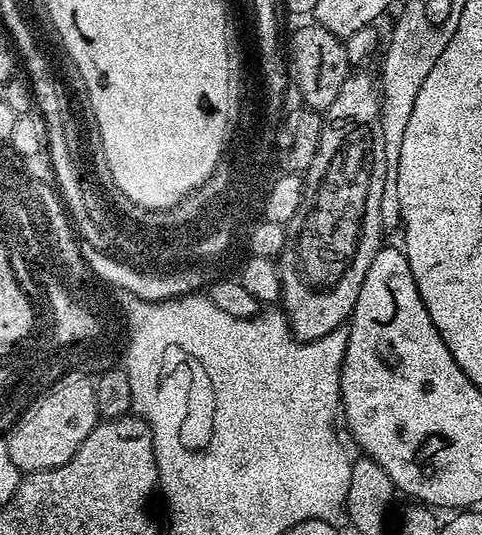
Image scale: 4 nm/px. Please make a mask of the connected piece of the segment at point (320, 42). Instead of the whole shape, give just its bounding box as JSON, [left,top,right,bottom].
[288,22,352,110]

